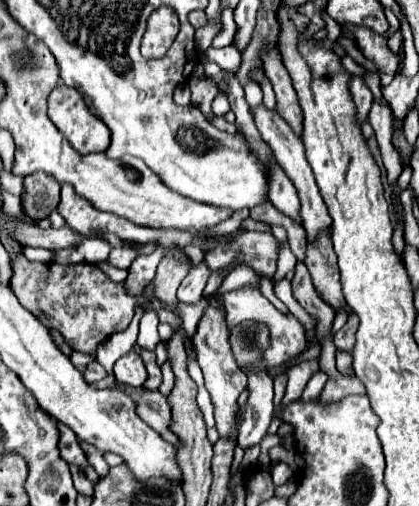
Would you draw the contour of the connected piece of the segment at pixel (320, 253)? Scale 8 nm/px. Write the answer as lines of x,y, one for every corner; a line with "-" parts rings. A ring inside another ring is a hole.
325,229
321,231
315,241
307,245
307,255
305,255
305,265
311,273
313,285
317,295
335,311
339,313
341,309
351,315
351,307
347,307
343,293
341,293
341,283
339,283
339,269
337,269
337,255
333,251
331,243
331,231

